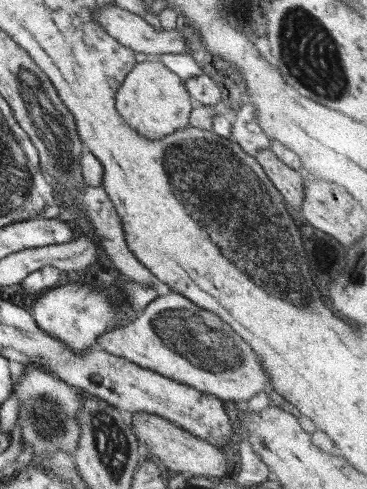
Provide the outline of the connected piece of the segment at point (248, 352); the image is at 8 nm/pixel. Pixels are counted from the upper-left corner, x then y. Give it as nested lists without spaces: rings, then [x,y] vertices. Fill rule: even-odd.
[[[164,290],[146,305],[133,322],[102,333],[95,346],[163,377],[239,405],[262,391],[272,390],[271,378],[258,355],[233,328],[216,313],[200,308],[173,291]],[[153,319],[157,319],[157,333]]]

